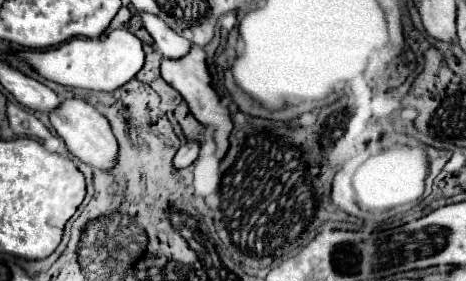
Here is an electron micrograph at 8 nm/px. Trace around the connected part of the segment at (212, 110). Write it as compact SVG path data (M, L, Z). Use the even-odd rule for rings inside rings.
M197 45L191 47L191 51L183 57L183 59L163 59L161 61L161 75L163 79L175 89L181 93L183 101L187 103L191 115L205 127L211 131L211 139L215 141L215 157L217 161L221 161L229 149L229 133L231 133L231 113L229 113L229 107L221 101L221 95L217 93L217 89L211 87L211 73L209 73L209 67L207 67L207 61L205 61L205 51Z

